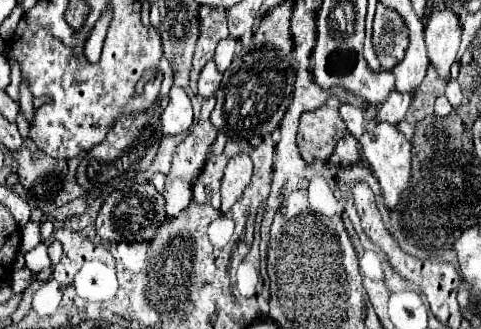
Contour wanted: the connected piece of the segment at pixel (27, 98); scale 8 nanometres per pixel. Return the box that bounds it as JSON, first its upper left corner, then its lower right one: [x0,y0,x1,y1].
[19,78,34,125]

